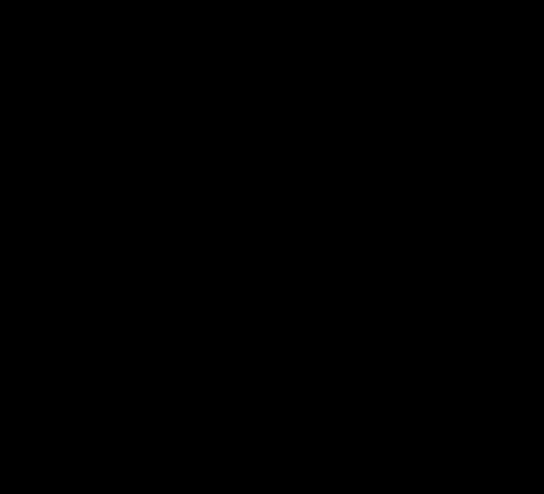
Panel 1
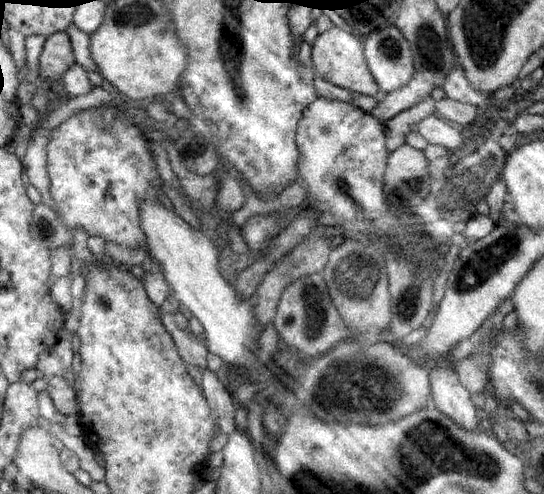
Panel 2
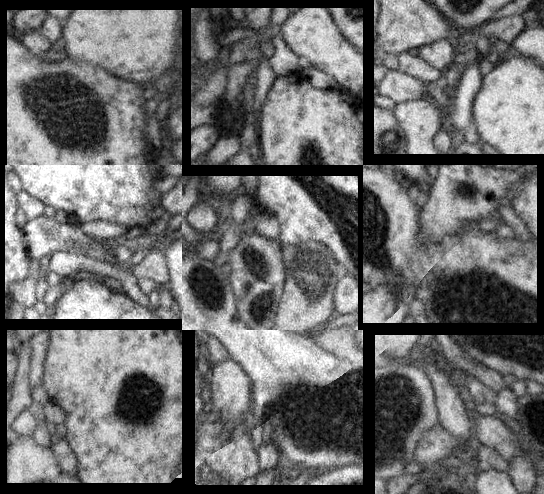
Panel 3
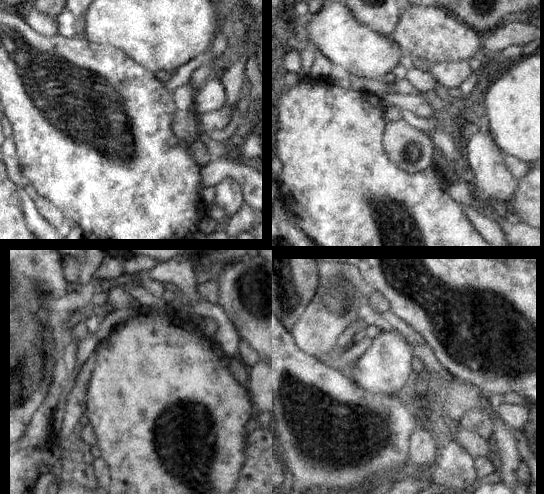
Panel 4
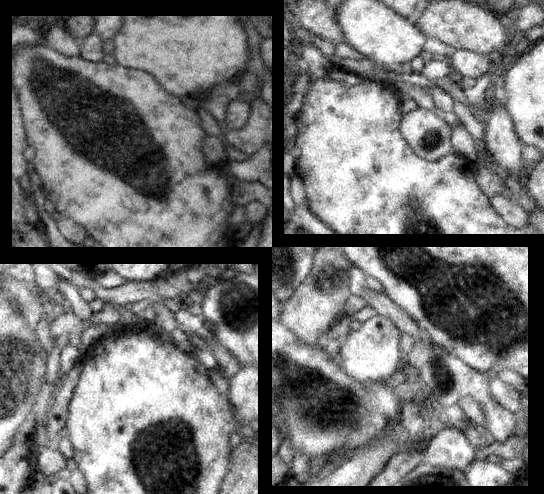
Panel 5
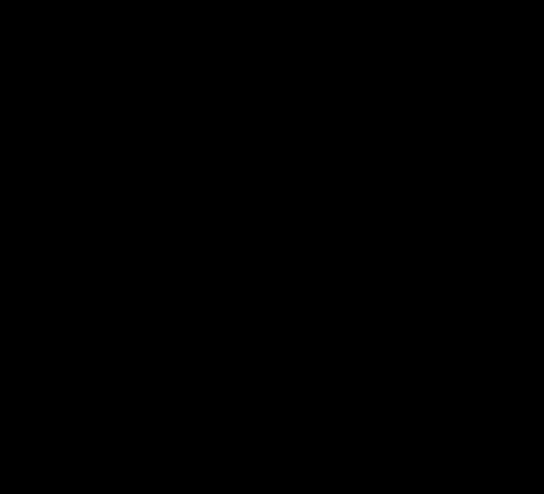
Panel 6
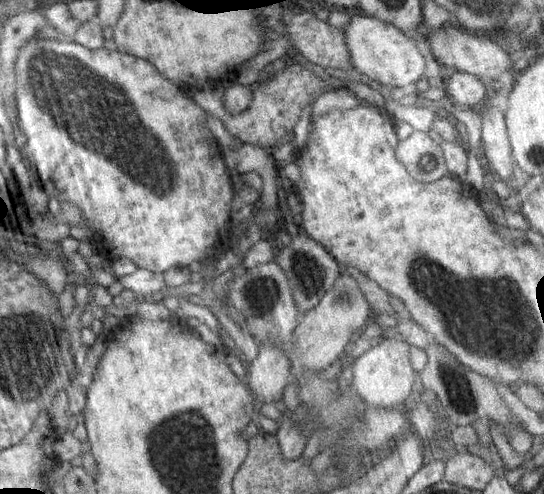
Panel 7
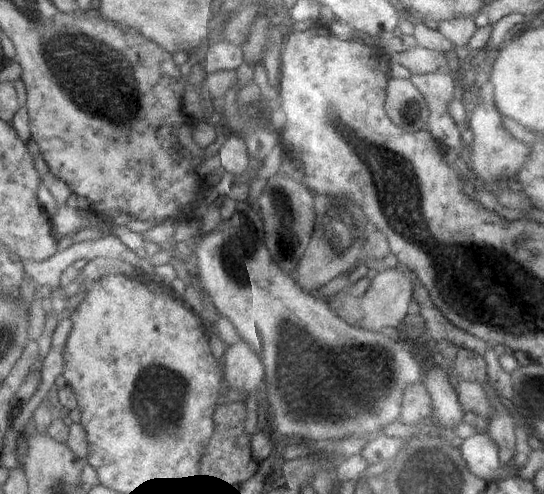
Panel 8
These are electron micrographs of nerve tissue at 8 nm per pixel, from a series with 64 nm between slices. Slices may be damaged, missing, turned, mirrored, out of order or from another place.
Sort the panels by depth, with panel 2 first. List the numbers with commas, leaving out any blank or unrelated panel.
2, 3, 8, 4, 5, 7

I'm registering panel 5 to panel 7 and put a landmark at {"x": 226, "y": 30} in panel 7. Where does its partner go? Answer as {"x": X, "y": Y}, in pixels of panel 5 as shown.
{"x": 230, "y": 40}

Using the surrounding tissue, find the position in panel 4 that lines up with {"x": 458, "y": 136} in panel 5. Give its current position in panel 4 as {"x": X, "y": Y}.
{"x": 442, "y": 148}

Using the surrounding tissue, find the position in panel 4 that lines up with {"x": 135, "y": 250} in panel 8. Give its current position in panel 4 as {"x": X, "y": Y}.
{"x": 147, "y": 284}

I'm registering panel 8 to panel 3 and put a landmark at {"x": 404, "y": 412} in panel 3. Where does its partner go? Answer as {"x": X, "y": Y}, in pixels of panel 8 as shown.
{"x": 391, "y": 378}

